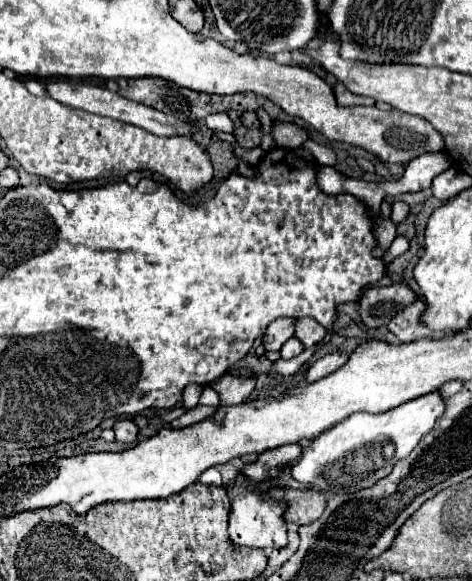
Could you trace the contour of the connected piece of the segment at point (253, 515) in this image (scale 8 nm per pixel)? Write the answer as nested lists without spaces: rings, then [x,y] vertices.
[[[237,476],[231,492],[231,516],[229,516],[229,538],[233,544],[249,546],[249,548],[283,548],[287,546],[287,524],[283,520],[285,504],[277,500],[263,500],[263,488],[255,488],[255,482],[245,480],[245,476]]]

